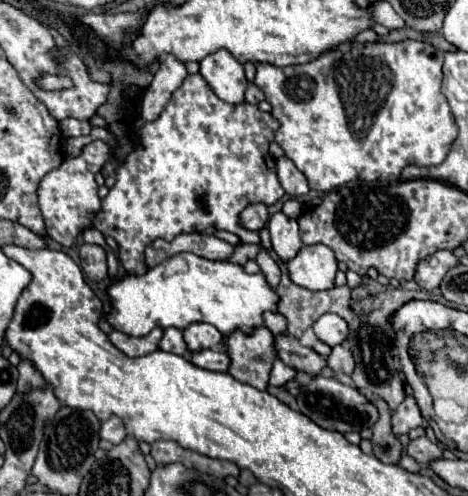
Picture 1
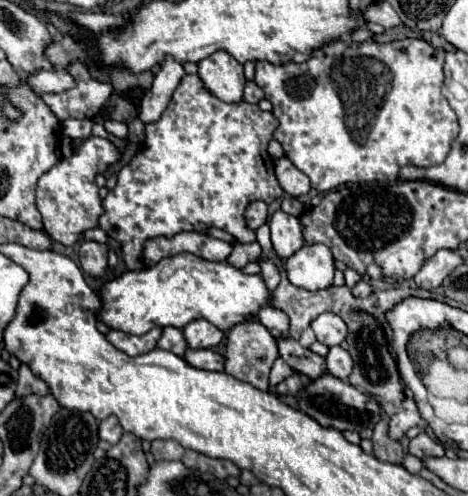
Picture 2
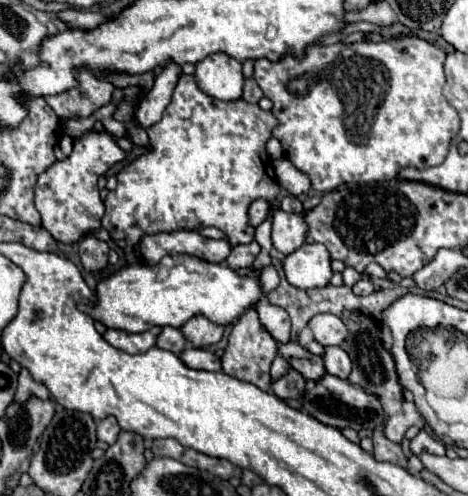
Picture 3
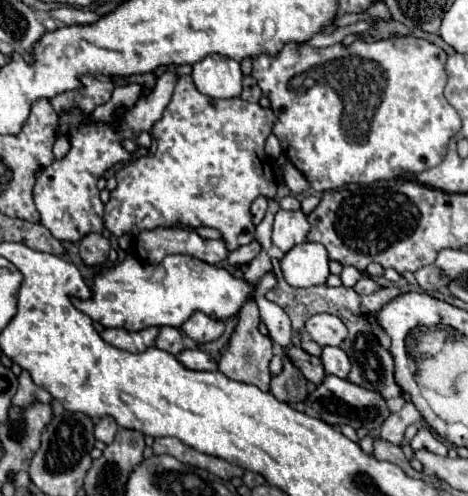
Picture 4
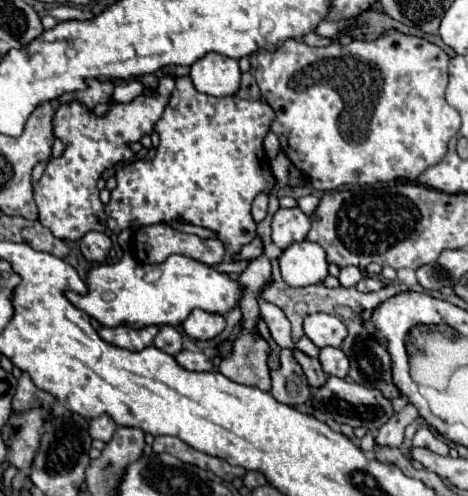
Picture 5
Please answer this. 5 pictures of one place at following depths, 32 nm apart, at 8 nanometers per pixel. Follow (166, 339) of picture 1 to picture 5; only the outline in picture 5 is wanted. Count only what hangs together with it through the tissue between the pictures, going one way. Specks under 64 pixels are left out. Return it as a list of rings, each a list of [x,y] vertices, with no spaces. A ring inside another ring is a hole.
[[[162,326],[156,340],[154,340],[154,346],[162,352],[168,352],[168,354],[178,354],[182,350],[182,336],[180,332],[174,328],[174,326]]]

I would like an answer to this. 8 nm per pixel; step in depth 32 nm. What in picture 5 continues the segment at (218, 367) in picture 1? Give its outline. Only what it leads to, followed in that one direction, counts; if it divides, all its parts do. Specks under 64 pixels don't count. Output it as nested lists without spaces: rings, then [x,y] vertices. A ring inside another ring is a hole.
[[[182,350],[178,352],[176,356],[176,362],[180,366],[184,366],[186,370],[194,370],[194,372],[206,372],[206,370],[212,370],[214,364],[206,358],[206,354],[202,352],[190,352],[190,350]]]

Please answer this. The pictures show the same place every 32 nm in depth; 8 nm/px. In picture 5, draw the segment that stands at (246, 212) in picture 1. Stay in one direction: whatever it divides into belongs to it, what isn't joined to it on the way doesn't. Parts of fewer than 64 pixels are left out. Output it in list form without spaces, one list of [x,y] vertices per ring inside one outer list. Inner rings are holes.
[[[266,194],[256,196],[256,200],[252,202],[252,216],[254,216],[254,220],[262,222],[264,216],[266,216],[266,210],[268,210],[268,196]]]

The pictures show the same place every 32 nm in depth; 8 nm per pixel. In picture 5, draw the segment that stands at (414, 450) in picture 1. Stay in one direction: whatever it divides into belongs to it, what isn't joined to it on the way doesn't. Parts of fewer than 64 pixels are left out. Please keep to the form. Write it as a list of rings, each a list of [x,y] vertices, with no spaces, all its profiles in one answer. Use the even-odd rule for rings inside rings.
[[[426,426],[418,428],[418,432],[416,432],[414,440],[412,440],[412,446],[428,448],[428,450],[432,450],[432,452],[436,452],[436,454],[448,456],[448,444],[444,442],[440,436],[436,436],[430,428],[426,428]]]

